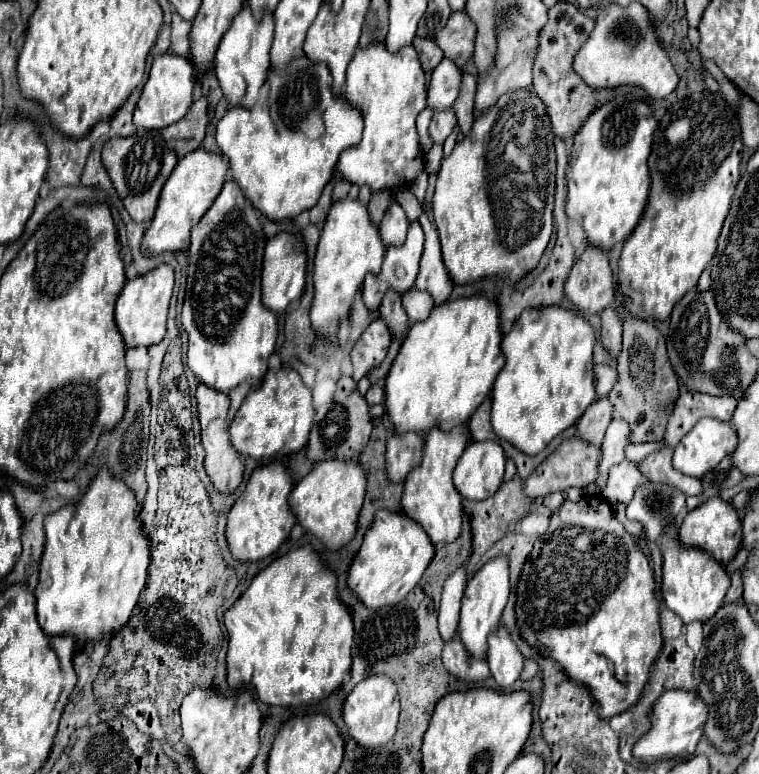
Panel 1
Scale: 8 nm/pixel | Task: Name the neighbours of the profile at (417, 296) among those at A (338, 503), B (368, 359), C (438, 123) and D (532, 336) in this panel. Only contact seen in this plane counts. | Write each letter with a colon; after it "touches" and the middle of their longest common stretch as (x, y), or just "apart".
A: apart
B: apart
C: apart
D: apart

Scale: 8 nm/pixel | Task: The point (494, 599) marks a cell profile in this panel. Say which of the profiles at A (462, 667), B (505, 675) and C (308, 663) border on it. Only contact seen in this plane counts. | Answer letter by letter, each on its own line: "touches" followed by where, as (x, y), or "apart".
A: touches (467, 650)
B: touches (489, 636)
C: apart

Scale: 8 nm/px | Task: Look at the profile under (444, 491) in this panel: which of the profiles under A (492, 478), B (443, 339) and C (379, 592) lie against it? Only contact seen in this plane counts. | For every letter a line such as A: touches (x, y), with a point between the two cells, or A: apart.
A: touches (454, 469)
B: touches (443, 429)
C: touches (420, 526)

